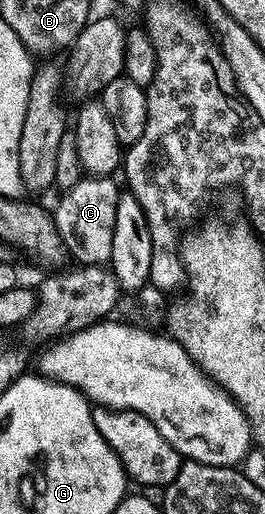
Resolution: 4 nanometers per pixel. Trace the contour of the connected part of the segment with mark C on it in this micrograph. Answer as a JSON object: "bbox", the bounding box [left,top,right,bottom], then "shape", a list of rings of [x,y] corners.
{"bbox":[54,176,122,266],"shape":[[[85,176],[74,188],[59,195],[60,203],[54,209],[56,233],[59,241],[85,266],[104,266],[111,263],[114,248],[114,212],[122,193],[108,176]]]}

